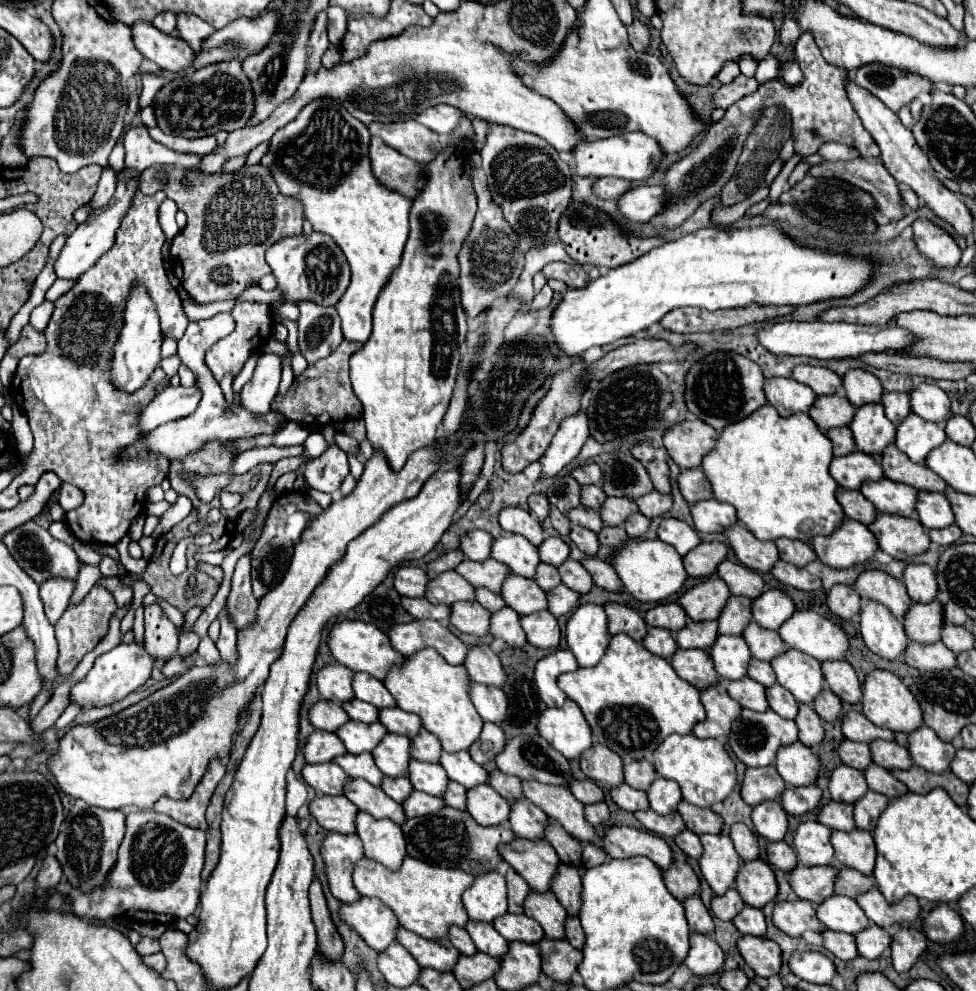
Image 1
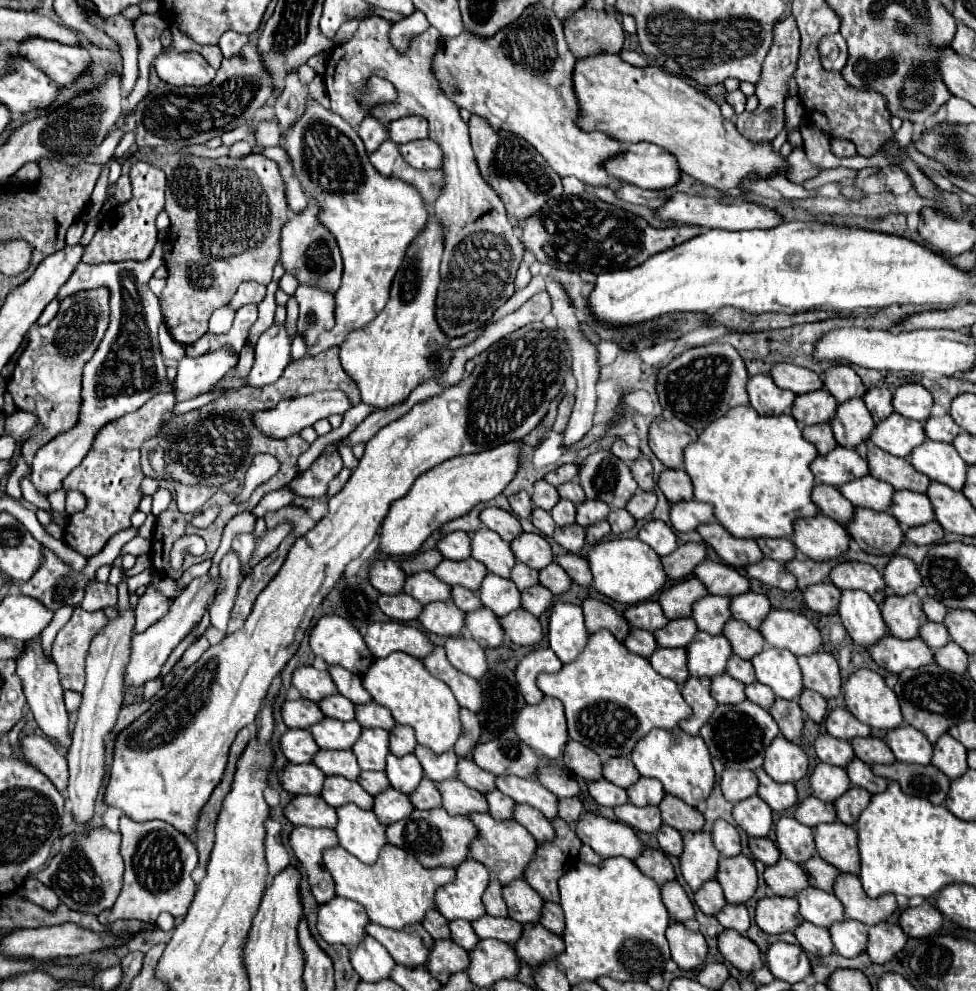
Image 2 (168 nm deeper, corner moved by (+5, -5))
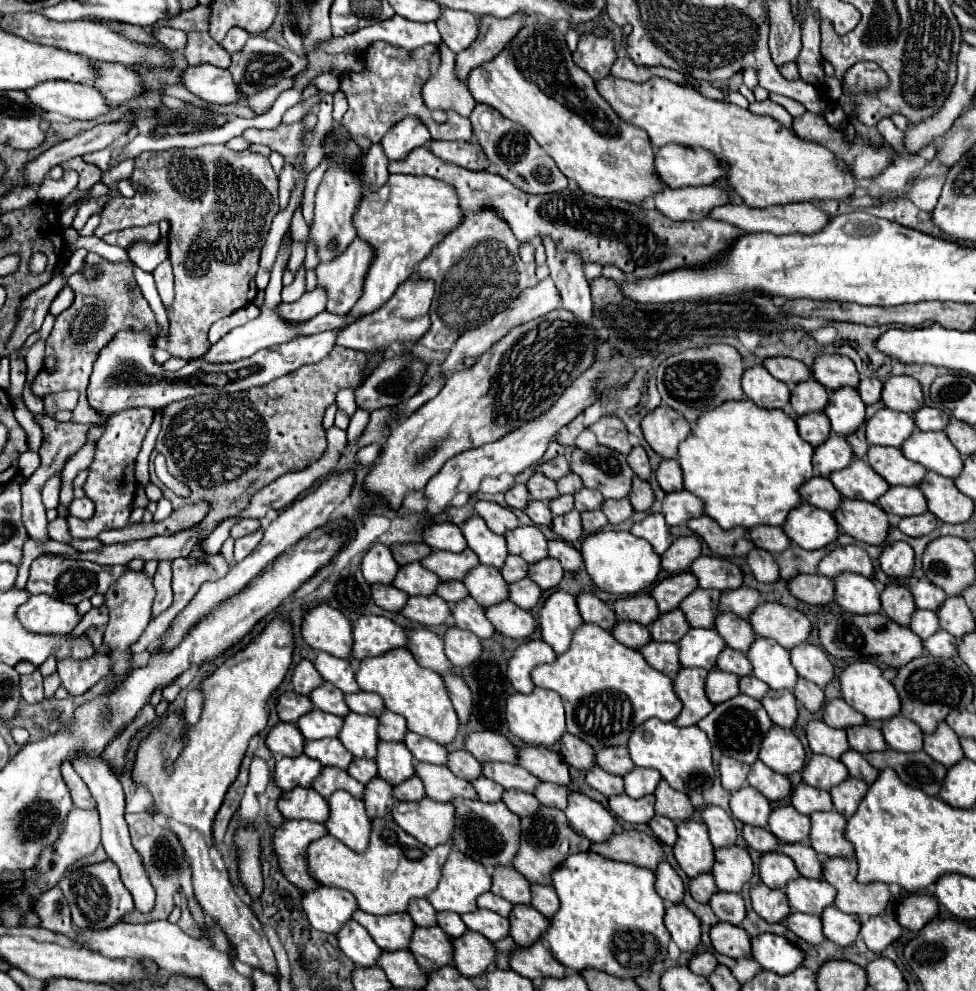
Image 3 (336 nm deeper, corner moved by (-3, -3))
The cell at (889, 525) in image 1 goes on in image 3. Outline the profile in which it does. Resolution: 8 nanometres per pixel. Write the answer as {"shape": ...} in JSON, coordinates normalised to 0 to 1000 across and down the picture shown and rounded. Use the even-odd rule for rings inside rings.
{"shape":[[[863,504],[859,514],[852,518],[859,532],[889,550],[900,550],[908,544],[912,528],[908,518],[898,510],[881,504]]]}

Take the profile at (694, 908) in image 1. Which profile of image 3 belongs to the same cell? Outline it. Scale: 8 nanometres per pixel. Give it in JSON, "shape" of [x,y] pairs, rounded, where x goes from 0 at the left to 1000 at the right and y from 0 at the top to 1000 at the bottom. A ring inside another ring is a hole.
{"shape":[[[676,869],[672,879],[672,901],[680,907],[680,911],[699,911],[701,905],[701,891],[695,881],[686,875],[684,869]]]}

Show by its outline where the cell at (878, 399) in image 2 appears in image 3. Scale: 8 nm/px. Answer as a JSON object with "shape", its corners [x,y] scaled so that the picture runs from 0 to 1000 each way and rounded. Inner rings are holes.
{"shape":[[[881,382],[879,386],[879,397],[881,397],[881,403],[885,407],[900,407],[902,405],[902,397],[904,397],[904,386],[900,382]]]}

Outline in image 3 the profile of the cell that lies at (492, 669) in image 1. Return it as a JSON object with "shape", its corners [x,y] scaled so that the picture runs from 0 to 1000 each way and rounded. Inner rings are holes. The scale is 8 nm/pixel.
{"shape":[[[459,633],[453,645],[455,645],[455,659],[459,661],[459,667],[465,669],[465,673],[480,673],[492,663],[494,657],[492,645],[482,637]]]}

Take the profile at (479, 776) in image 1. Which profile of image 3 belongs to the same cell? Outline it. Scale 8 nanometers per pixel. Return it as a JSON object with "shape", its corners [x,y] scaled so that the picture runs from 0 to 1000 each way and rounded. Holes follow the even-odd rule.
{"shape":[[[418,738],[416,744],[414,744],[414,752],[418,754],[418,758],[422,760],[422,764],[426,768],[445,770],[445,772],[457,772],[457,764],[459,764],[457,754],[445,750],[443,746],[434,746],[434,744]]]}

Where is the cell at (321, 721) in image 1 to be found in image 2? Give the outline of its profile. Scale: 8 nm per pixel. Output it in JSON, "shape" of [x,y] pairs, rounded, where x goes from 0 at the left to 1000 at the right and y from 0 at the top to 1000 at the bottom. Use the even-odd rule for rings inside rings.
{"shape":[[[305,705],[289,711],[289,724],[297,736],[318,736],[324,728],[332,726],[332,719],[328,719],[328,713],[322,707]]]}

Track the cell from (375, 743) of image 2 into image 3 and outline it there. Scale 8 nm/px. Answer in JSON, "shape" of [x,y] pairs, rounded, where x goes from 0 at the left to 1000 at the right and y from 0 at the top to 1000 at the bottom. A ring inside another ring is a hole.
{"shape":[[[357,719],[352,724],[352,732],[348,736],[348,750],[363,762],[363,764],[375,764],[383,766],[385,764],[385,742],[387,726],[381,721],[367,721],[367,719]]]}

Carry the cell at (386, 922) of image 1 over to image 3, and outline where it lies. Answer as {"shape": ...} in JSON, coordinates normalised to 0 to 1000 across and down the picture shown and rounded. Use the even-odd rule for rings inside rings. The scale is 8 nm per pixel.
{"shape":[[[330,893],[309,901],[309,917],[322,937],[332,941],[346,941],[346,937],[367,915],[359,899]]]}

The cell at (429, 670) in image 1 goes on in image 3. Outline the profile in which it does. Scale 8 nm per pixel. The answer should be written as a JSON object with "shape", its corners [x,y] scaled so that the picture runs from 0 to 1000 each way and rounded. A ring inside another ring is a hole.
{"shape":[[[408,653],[408,655],[395,657],[395,661],[377,663],[369,667],[363,685],[371,693],[371,697],[387,699],[393,705],[395,715],[414,721],[418,738],[439,744],[451,752],[463,750],[469,738],[469,724],[463,713],[463,707],[459,705],[455,687],[443,675],[430,673],[418,655]]]}

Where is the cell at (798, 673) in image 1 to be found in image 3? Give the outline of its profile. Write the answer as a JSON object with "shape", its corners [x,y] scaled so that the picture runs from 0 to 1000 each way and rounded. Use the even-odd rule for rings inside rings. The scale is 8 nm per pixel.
{"shape":[[[783,643],[773,645],[764,663],[770,669],[770,681],[783,687],[789,695],[811,697],[816,691],[818,679],[809,669],[809,659],[795,647]]]}

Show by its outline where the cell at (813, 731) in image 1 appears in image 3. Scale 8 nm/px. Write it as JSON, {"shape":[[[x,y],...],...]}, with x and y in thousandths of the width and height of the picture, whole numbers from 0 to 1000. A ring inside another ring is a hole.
{"shape":[[[787,697],[787,701],[783,701],[779,709],[783,711],[793,732],[809,736],[816,730],[818,713],[816,713],[816,703],[809,697]]]}

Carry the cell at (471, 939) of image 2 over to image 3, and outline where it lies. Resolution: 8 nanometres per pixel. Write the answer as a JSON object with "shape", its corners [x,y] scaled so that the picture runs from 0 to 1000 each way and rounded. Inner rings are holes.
{"shape":[[[453,919],[453,921],[447,921],[447,931],[449,931],[449,935],[453,935],[453,939],[457,941],[457,943],[461,943],[461,946],[471,946],[471,943],[475,943],[477,941],[477,933],[473,931],[473,927],[471,927],[471,923],[467,923],[467,921],[457,921],[457,919]]]}

